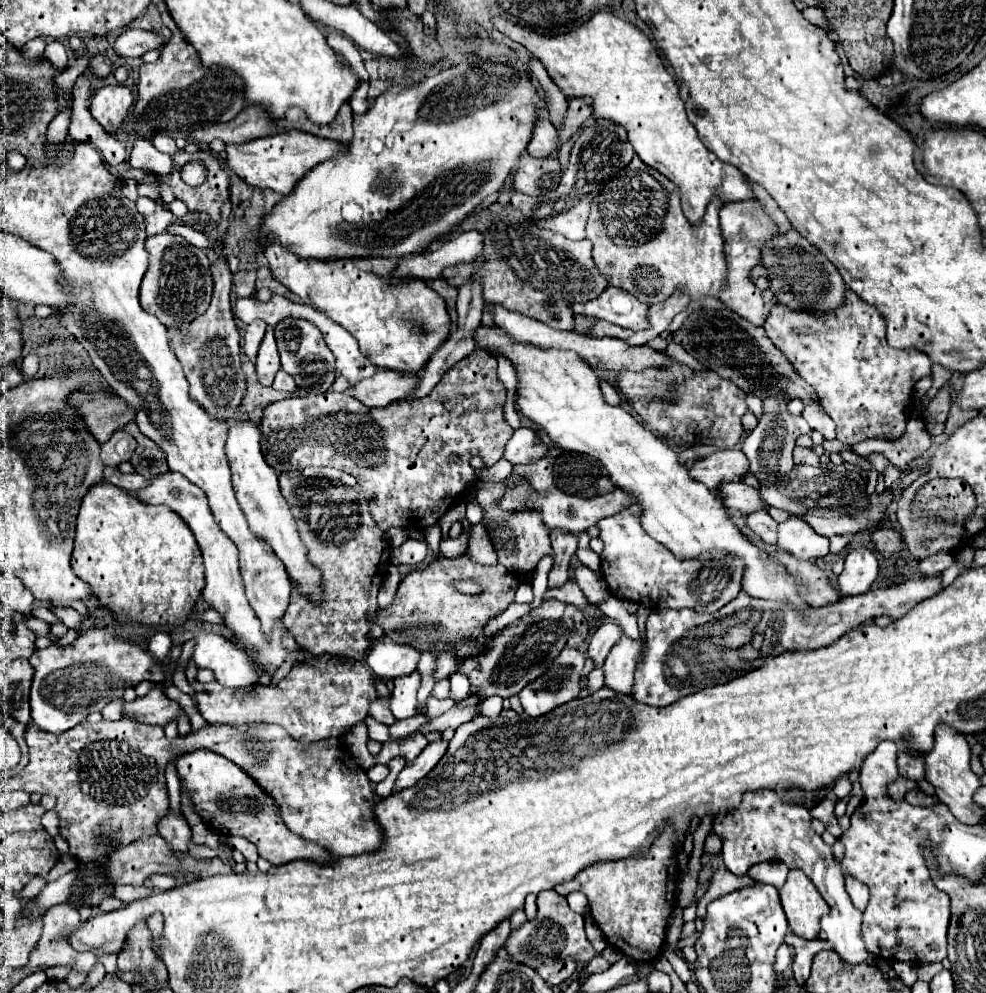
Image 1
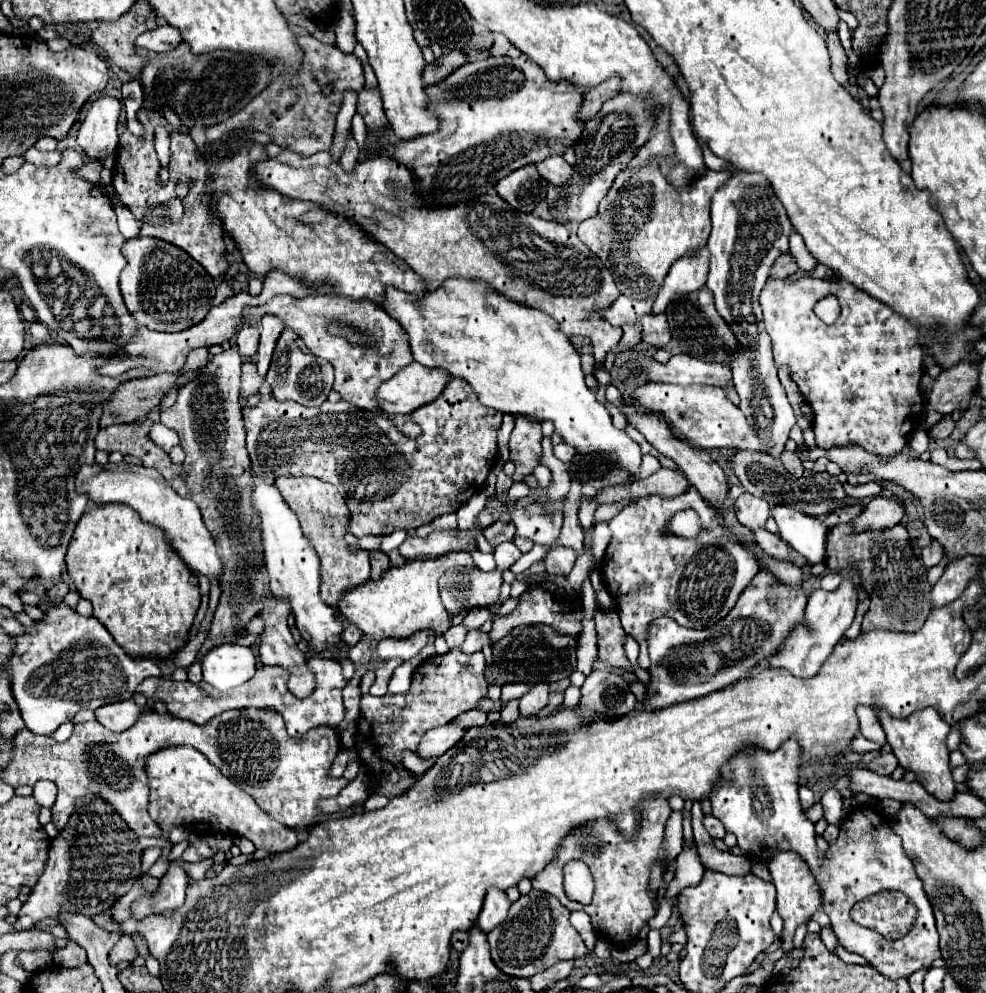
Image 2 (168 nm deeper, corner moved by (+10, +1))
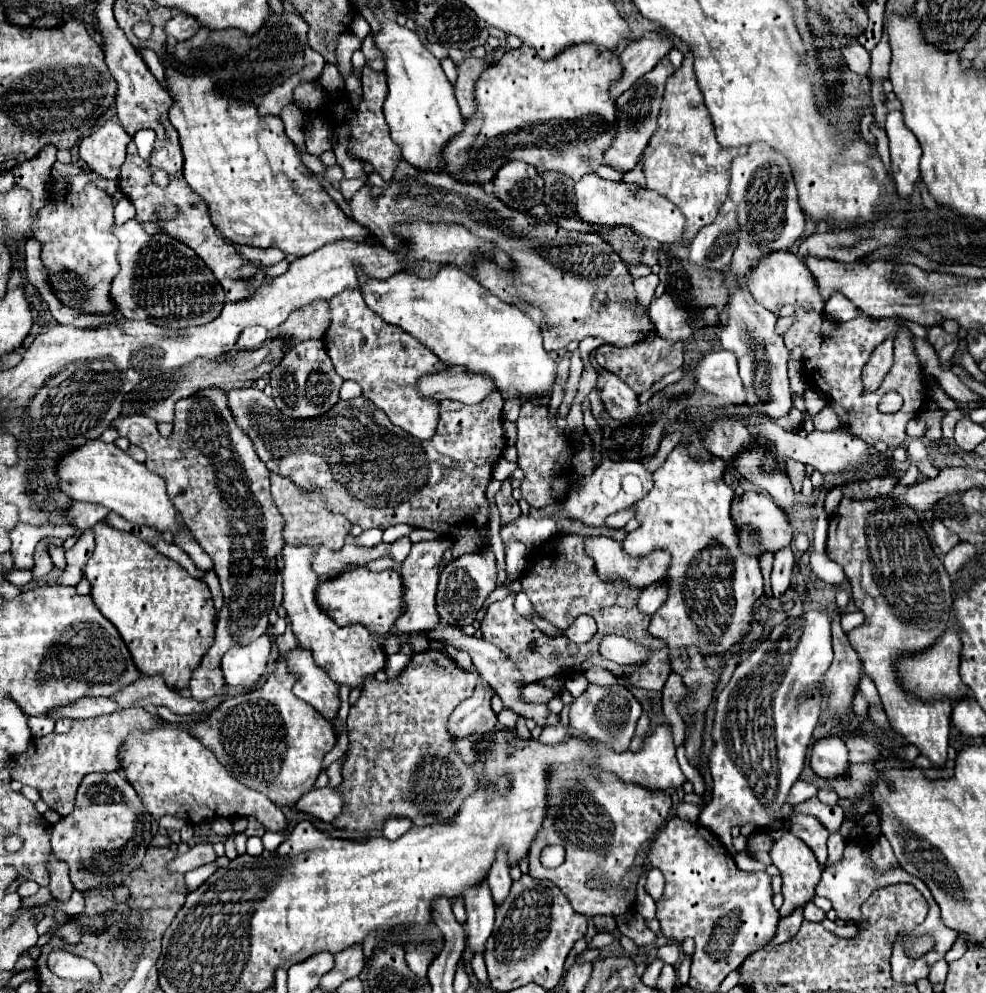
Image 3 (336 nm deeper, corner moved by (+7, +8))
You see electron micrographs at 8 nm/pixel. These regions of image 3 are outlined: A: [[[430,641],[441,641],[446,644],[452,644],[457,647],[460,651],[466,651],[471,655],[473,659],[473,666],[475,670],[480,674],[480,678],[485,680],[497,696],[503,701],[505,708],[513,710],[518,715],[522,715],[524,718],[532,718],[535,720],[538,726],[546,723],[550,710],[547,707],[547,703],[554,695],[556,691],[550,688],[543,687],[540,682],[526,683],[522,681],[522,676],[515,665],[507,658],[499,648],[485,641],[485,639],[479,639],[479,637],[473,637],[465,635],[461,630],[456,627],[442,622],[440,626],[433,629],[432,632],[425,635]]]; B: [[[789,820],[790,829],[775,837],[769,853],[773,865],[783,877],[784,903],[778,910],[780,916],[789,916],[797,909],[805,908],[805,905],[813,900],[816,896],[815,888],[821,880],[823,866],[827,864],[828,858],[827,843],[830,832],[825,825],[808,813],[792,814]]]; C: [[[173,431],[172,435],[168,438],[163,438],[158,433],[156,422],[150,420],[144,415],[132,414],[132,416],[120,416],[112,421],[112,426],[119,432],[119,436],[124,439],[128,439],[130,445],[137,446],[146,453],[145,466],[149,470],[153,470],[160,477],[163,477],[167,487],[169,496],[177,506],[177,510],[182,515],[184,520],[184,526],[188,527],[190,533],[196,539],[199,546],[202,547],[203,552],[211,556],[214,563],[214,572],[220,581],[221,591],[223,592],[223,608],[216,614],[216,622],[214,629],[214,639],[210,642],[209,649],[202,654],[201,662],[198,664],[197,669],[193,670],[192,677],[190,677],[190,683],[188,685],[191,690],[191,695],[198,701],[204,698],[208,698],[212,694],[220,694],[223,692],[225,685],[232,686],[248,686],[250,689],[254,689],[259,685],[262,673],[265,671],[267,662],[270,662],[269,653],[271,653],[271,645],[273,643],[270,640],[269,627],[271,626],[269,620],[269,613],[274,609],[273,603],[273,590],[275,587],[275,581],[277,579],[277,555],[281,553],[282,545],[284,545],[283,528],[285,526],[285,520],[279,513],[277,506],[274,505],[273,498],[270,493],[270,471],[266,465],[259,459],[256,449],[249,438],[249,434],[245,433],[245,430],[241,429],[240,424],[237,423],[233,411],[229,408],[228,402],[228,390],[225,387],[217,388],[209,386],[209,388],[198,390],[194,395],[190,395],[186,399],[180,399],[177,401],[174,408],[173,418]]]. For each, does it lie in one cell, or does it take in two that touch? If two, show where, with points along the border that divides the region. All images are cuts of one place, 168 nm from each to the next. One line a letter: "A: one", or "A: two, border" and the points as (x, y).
A: two, border (524, 684), (519, 690), (519, 697), (523, 701), (545, 704)
B: two, border (788, 829), (806, 844), (822, 866)
C: two, border (268, 632), (265, 631), (246, 644), (234, 645), (222, 655), (219, 668), (226, 683)

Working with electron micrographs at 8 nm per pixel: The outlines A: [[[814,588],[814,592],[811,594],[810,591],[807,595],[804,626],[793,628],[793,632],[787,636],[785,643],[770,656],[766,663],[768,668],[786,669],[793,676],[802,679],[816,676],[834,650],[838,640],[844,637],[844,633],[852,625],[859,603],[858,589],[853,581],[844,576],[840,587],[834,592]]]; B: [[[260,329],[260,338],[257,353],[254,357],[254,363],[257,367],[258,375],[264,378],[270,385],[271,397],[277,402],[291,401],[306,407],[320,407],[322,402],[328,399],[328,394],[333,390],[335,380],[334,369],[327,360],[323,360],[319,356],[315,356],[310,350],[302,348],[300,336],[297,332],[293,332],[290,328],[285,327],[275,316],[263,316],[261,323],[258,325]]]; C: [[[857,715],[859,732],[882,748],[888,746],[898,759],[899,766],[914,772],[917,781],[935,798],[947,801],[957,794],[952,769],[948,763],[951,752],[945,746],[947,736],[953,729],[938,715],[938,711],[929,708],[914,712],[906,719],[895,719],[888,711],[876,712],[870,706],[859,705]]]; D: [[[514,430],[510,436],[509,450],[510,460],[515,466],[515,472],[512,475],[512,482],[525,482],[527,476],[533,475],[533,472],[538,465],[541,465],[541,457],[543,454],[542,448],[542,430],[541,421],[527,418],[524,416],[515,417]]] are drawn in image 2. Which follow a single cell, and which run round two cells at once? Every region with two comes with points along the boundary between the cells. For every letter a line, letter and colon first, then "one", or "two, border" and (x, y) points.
A: one
B: two, border (285, 327), (274, 345), (264, 378)
C: two, border (876, 712), (877, 719), (885, 734), (887, 745)
D: one

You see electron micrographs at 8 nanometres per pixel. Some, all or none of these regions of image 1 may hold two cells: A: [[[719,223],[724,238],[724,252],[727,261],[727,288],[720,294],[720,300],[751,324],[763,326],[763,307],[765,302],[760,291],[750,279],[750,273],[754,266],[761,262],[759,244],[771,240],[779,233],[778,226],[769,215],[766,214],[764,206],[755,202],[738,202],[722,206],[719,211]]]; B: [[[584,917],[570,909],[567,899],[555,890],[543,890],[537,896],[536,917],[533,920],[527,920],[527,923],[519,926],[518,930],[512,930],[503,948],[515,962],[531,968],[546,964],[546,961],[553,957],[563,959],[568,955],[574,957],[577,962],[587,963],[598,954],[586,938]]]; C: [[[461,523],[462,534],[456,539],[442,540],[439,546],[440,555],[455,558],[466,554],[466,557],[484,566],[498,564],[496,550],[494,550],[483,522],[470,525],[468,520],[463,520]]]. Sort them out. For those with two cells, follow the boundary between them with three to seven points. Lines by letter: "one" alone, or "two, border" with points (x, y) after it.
A: one
B: one
C: two, border (470, 525), (466, 533), (465, 553)

